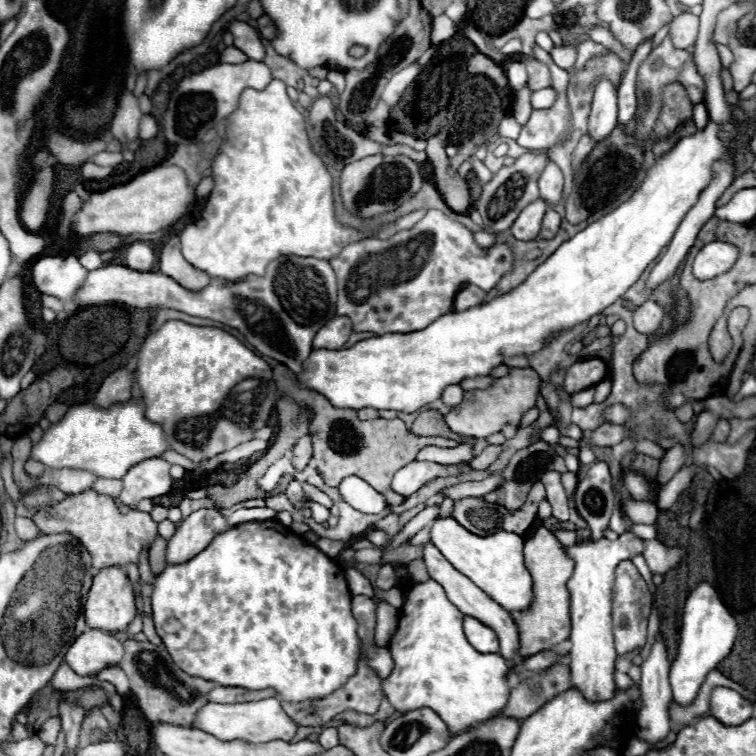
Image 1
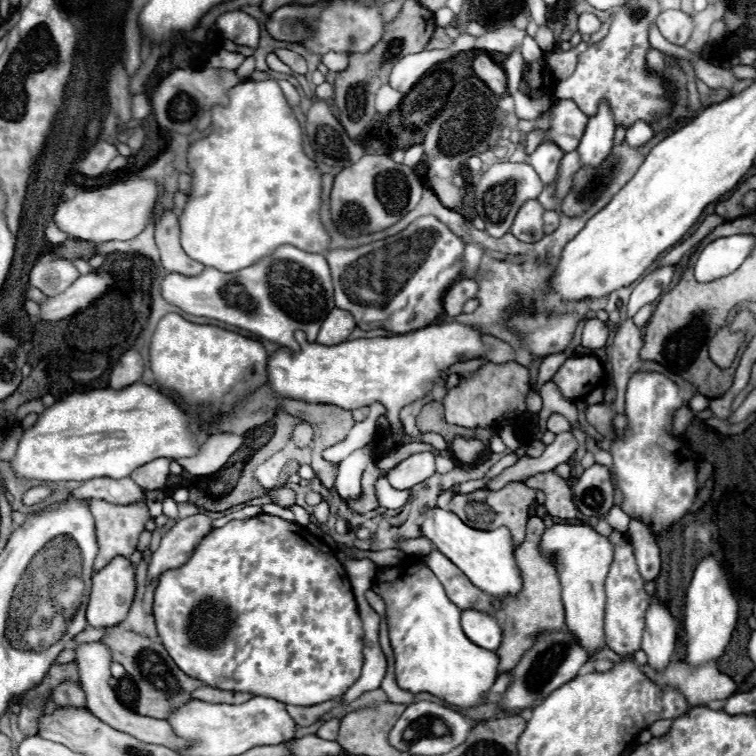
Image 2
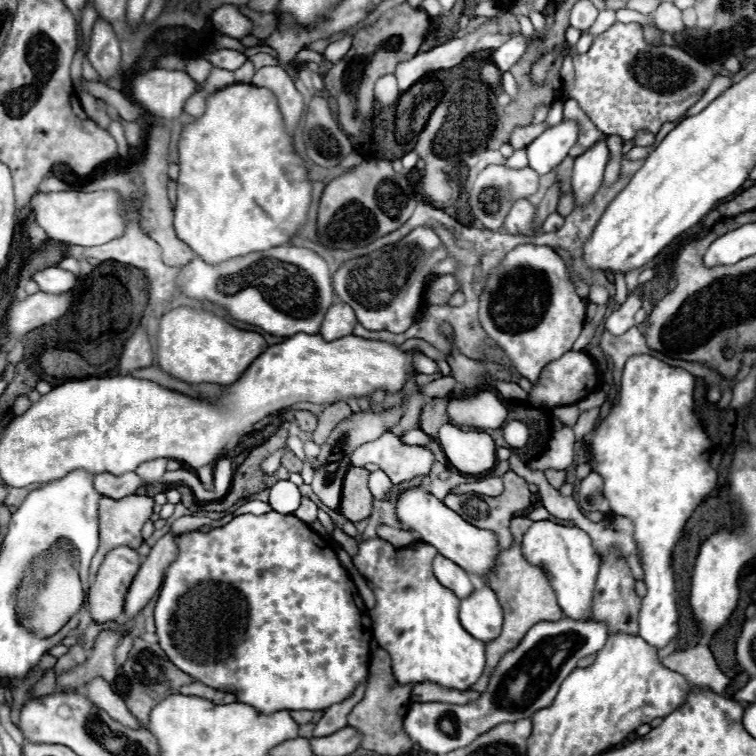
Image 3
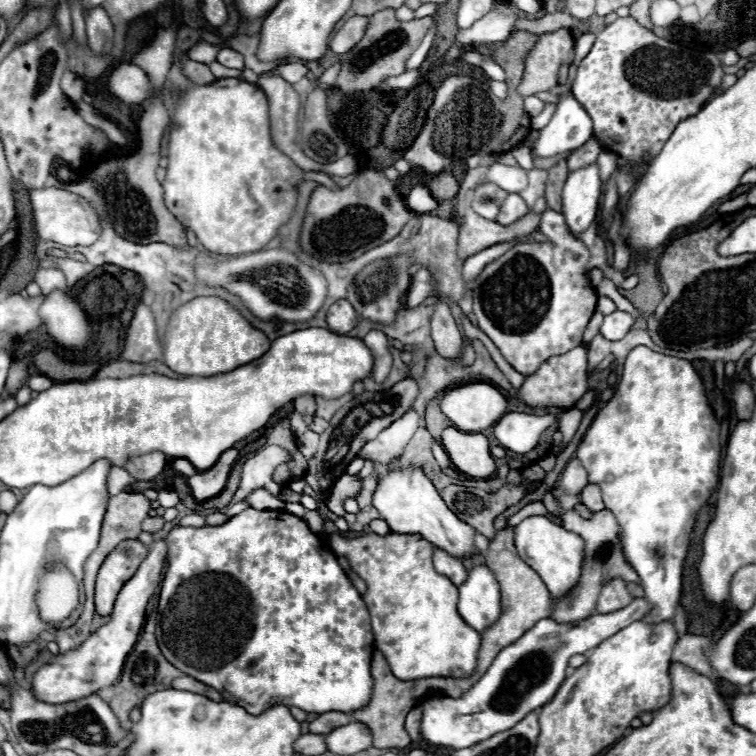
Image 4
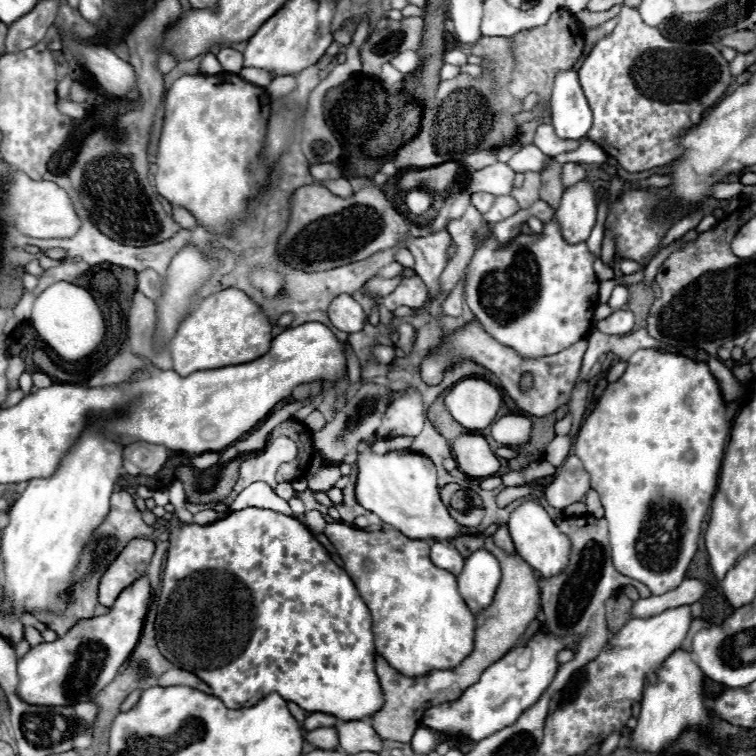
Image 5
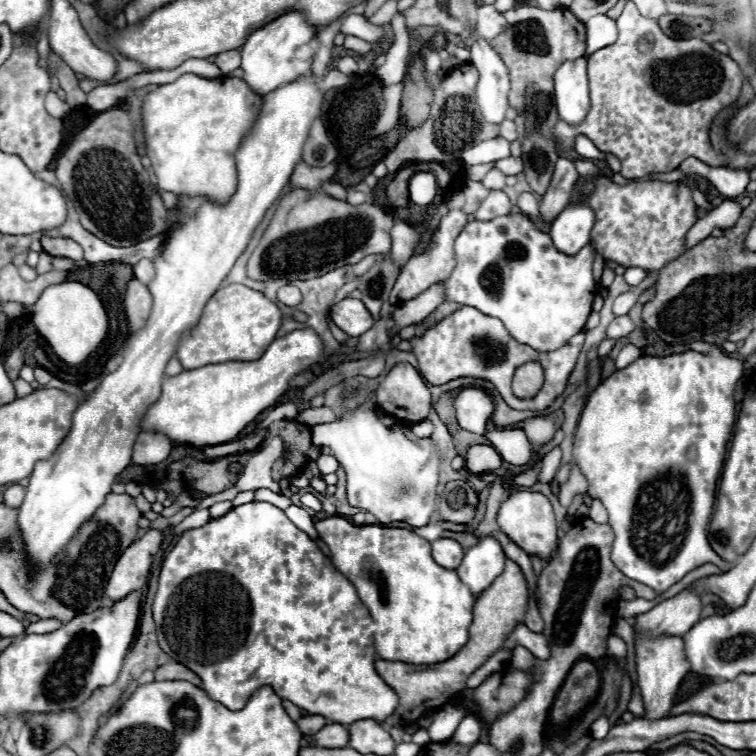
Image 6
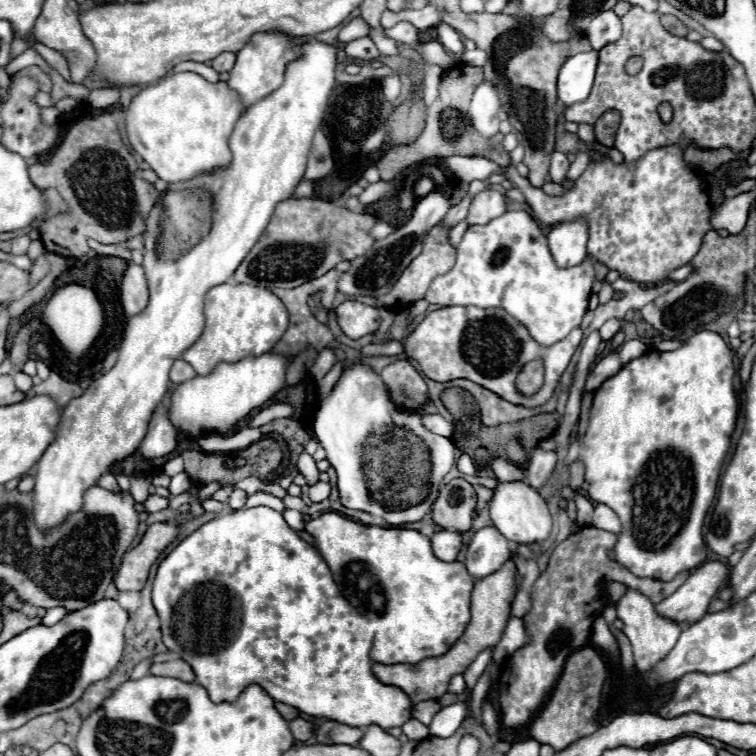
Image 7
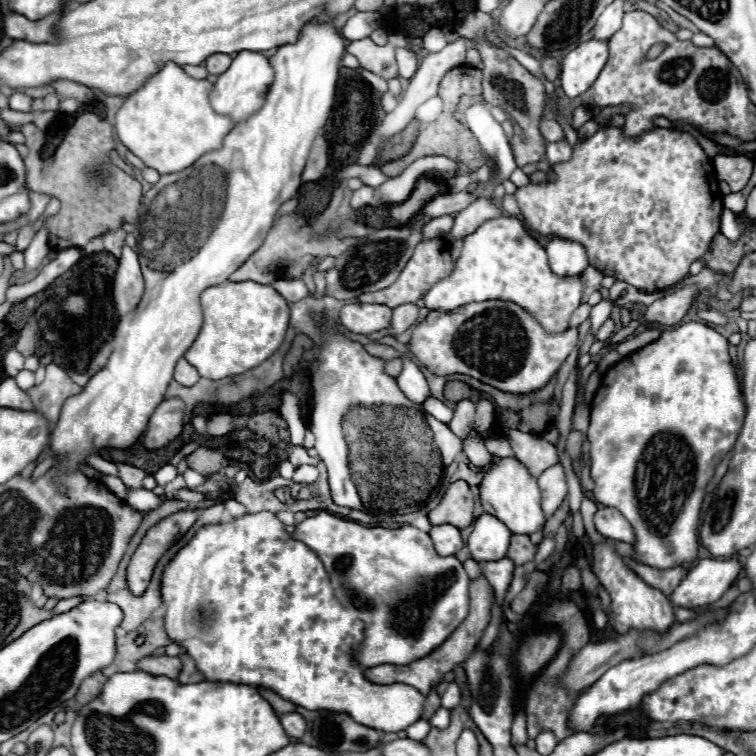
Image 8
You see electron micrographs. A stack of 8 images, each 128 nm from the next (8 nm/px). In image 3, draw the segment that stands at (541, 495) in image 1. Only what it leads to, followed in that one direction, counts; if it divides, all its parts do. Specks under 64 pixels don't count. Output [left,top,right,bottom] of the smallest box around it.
[444,472,532,548]

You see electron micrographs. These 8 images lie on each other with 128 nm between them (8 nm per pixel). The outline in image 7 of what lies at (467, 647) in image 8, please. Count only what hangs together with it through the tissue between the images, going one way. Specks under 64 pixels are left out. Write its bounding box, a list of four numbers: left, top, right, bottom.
[372,560,516,704]

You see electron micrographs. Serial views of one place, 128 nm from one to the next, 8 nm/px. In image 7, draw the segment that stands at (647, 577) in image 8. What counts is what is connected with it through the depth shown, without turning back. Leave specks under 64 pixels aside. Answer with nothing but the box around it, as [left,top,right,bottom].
[498,528,690,730]

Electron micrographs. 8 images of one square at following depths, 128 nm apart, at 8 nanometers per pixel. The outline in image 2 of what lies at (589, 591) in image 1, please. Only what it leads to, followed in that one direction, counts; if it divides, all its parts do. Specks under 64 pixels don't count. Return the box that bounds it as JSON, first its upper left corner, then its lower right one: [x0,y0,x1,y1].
[540,524,614,654]

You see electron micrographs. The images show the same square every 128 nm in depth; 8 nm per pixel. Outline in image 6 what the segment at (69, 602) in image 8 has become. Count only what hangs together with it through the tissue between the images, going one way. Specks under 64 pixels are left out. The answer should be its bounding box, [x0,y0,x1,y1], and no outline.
[26,618,62,634]

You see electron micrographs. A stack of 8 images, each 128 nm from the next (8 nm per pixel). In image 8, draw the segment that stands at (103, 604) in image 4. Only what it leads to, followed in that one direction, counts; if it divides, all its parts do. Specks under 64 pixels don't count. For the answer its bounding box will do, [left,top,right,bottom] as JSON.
[126,510,200,596]

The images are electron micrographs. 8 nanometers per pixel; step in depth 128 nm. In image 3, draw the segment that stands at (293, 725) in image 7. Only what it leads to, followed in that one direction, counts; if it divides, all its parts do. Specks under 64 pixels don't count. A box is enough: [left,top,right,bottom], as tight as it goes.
[314,684,366,738]

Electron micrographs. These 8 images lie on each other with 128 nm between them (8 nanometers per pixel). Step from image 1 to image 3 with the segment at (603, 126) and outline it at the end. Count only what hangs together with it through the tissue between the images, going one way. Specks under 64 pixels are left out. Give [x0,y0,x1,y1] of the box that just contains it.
[570,142,608,208]

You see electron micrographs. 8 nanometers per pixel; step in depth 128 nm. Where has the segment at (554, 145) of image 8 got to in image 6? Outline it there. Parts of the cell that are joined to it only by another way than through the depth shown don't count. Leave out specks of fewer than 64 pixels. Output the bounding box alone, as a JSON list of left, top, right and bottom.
[540,158,578,222]

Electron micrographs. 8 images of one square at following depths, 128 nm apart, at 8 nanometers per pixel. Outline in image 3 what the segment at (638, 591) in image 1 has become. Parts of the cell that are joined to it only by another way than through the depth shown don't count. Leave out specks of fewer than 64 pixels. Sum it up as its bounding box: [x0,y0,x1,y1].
[592,550,640,634]

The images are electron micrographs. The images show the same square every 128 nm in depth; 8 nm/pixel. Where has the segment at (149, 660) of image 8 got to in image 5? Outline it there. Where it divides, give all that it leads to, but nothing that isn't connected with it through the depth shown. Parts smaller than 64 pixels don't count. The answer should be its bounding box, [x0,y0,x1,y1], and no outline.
[158,668,210,694]

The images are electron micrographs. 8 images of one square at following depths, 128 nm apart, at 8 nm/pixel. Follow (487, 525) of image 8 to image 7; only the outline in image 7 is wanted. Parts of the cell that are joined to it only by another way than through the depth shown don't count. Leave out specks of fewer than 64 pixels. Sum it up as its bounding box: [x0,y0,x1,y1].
[466,526,510,578]

